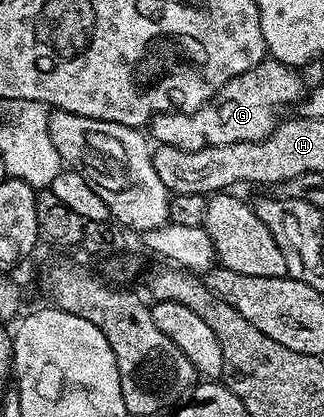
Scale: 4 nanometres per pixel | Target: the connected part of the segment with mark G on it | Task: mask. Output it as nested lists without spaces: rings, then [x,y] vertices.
[[[268,57],[252,70],[232,78],[223,87],[213,103],[192,114],[168,112],[152,118],[150,135],[161,146],[197,151],[206,147],[236,144],[242,141],[264,140],[280,122],[278,108],[291,102],[299,104],[306,93],[306,86],[295,68]]]

